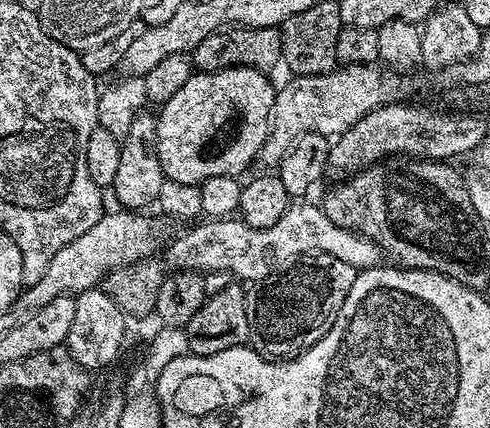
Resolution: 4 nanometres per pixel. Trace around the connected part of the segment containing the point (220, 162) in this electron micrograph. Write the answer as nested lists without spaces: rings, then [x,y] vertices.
[[[242,66],[210,74],[195,72],[187,84],[183,84],[183,88],[171,96],[171,100],[164,102],[157,114],[155,145],[166,179],[200,186],[202,182],[211,180],[211,176],[241,176],[258,159],[269,135],[269,117],[275,93],[275,86],[265,78],[268,77],[262,71]]]

